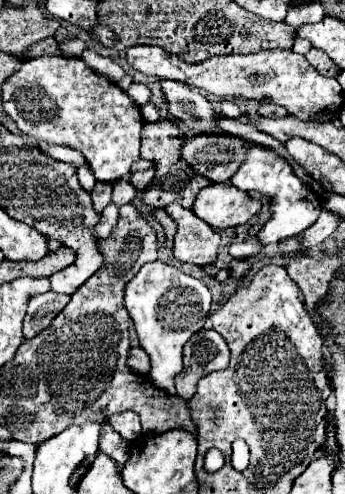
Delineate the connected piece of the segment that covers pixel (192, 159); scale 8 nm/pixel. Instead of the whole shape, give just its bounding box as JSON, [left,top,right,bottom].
[182,135,246,183]

